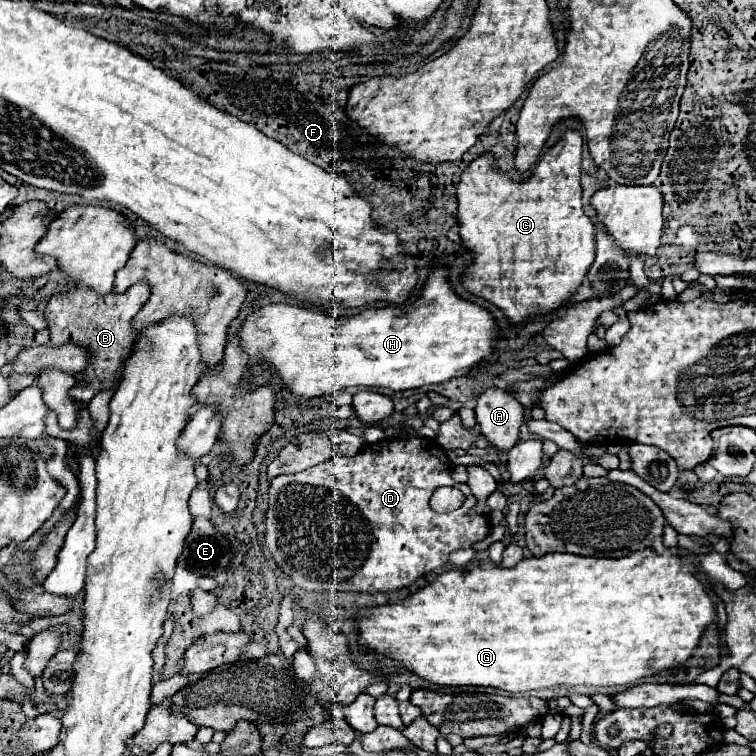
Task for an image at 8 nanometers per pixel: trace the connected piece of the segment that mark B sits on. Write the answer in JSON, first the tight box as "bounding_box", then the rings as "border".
{"bounding_box":[45,284,149,402],"border":[[[135,284],[131,286],[127,292],[123,294],[107,294],[107,296],[99,296],[93,290],[85,288],[85,286],[77,286],[75,290],[67,292],[67,294],[59,294],[53,296],[45,308],[45,320],[47,320],[47,328],[51,332],[51,346],[63,346],[67,342],[75,342],[77,346],[85,348],[89,352],[89,366],[83,370],[83,382],[77,382],[75,388],[71,388],[71,398],[75,398],[77,402],[89,402],[97,392],[101,390],[109,390],[115,386],[117,382],[117,370],[121,366],[121,360],[127,356],[127,352],[131,350],[131,342],[135,340],[135,332],[131,328],[131,320],[133,316],[143,308],[143,304],[149,300],[149,288],[147,284]]]}

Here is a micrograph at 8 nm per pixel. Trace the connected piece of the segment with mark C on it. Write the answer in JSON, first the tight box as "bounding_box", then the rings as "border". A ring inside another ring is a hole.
{"bounding_box":[457,130,595,326],"border":[[[567,130],[567,134],[541,156],[535,172],[523,184],[501,174],[493,166],[493,156],[483,154],[467,166],[457,186],[459,236],[471,254],[471,264],[463,270],[461,284],[467,292],[503,310],[511,326],[523,326],[531,316],[551,314],[563,306],[575,304],[575,294],[595,260],[595,226],[591,218],[585,216],[579,186],[581,144],[579,132]]]}

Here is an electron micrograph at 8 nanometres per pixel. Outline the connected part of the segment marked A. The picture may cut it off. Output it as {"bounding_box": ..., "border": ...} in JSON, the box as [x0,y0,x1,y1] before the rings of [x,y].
{"bounding_box":[475,388,523,452],"border":[[[487,388],[475,406],[479,432],[487,442],[507,452],[519,442],[519,428],[523,426],[523,406],[513,396],[499,388]]]}

